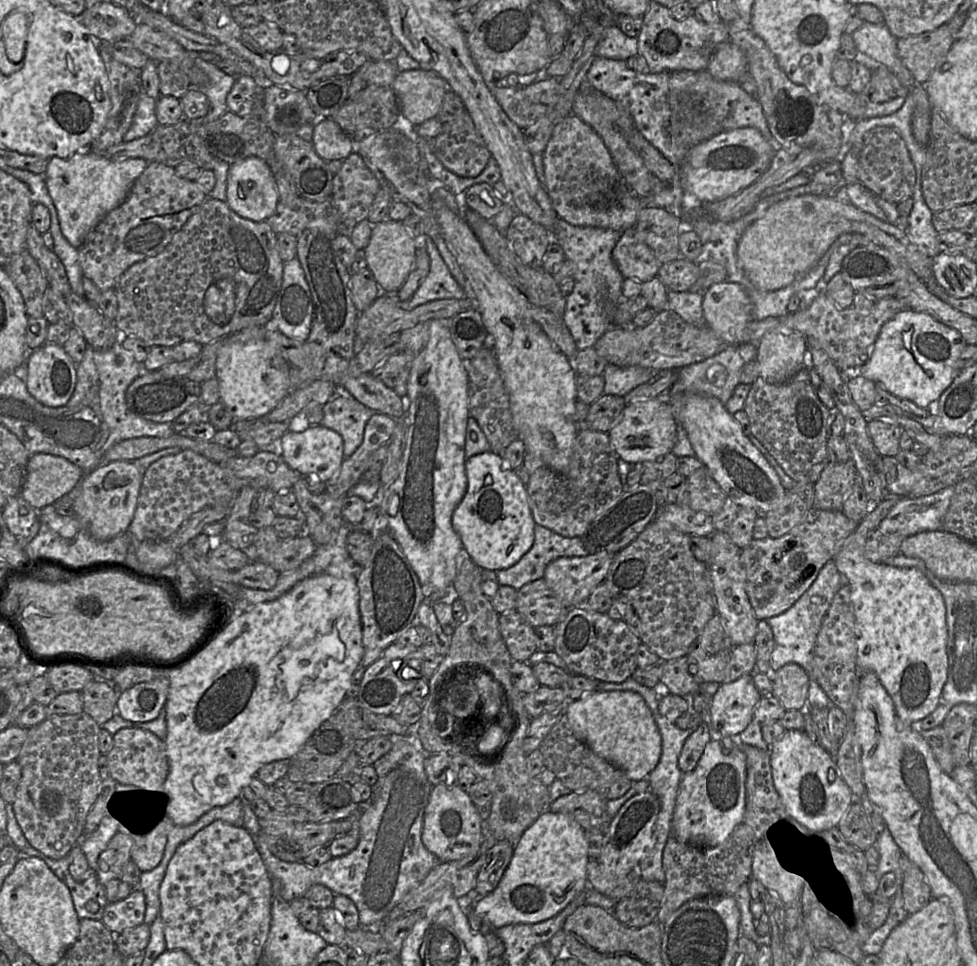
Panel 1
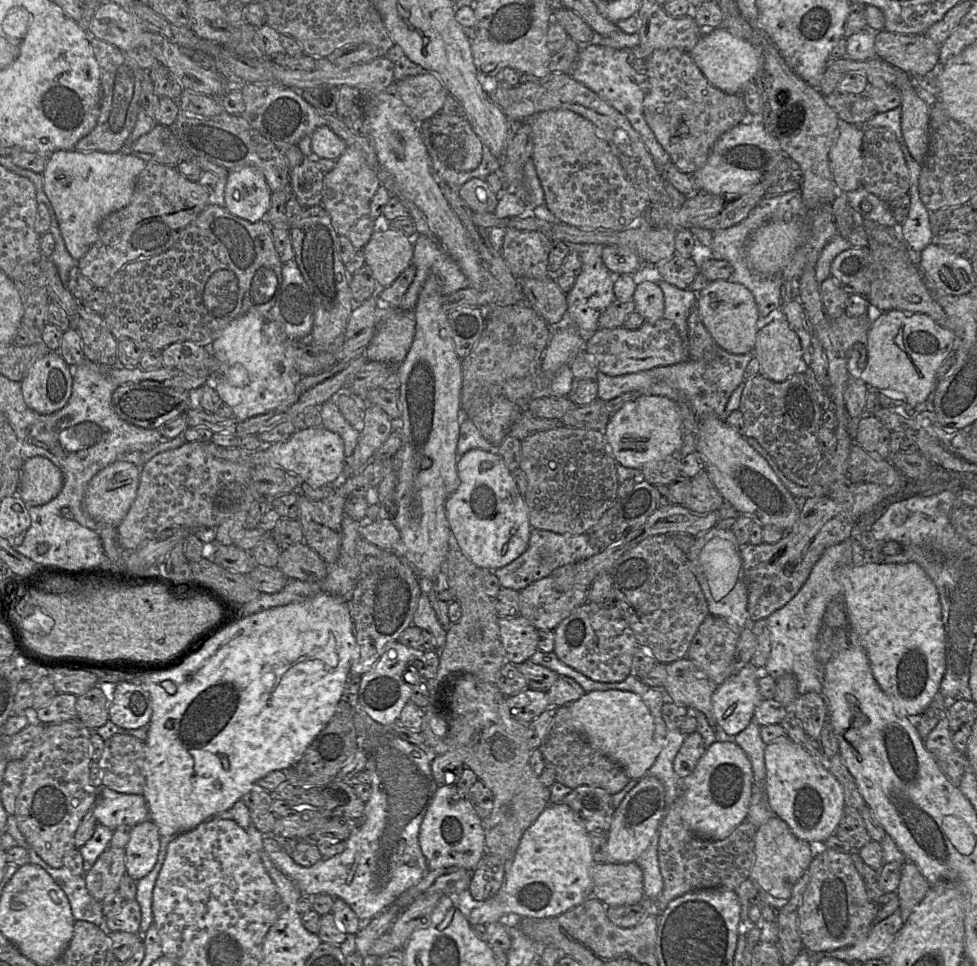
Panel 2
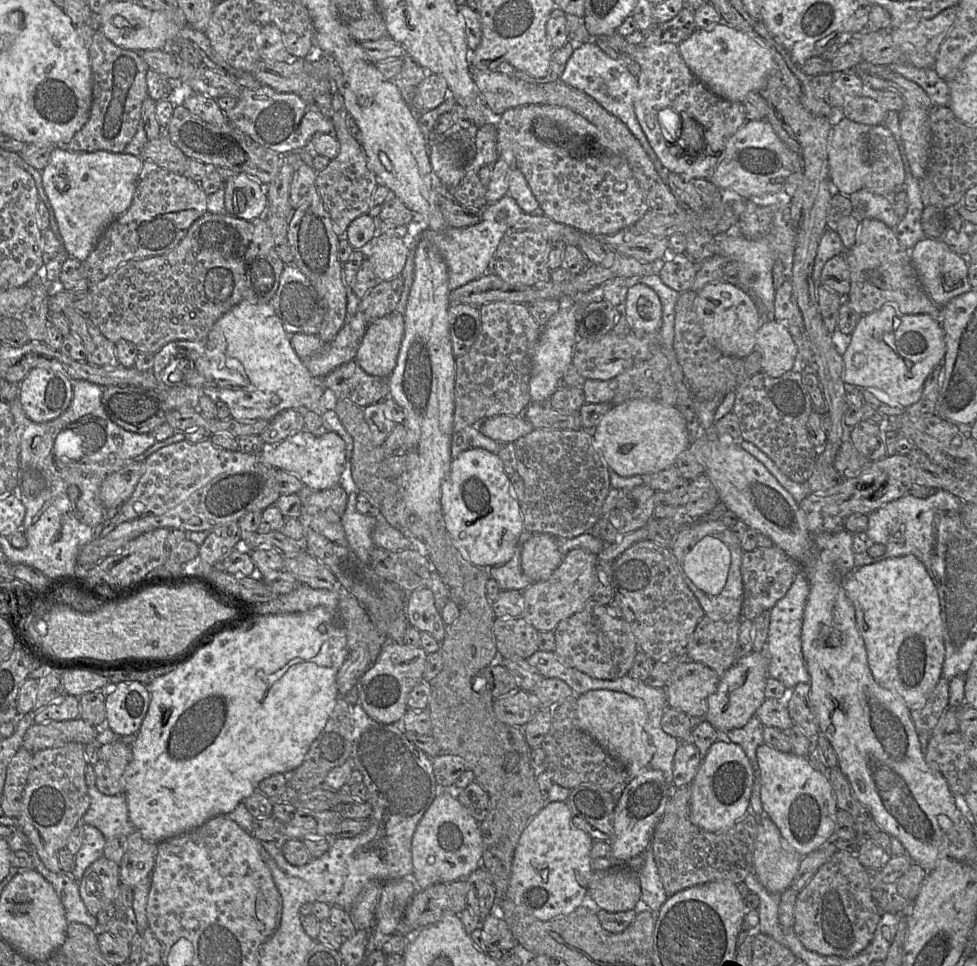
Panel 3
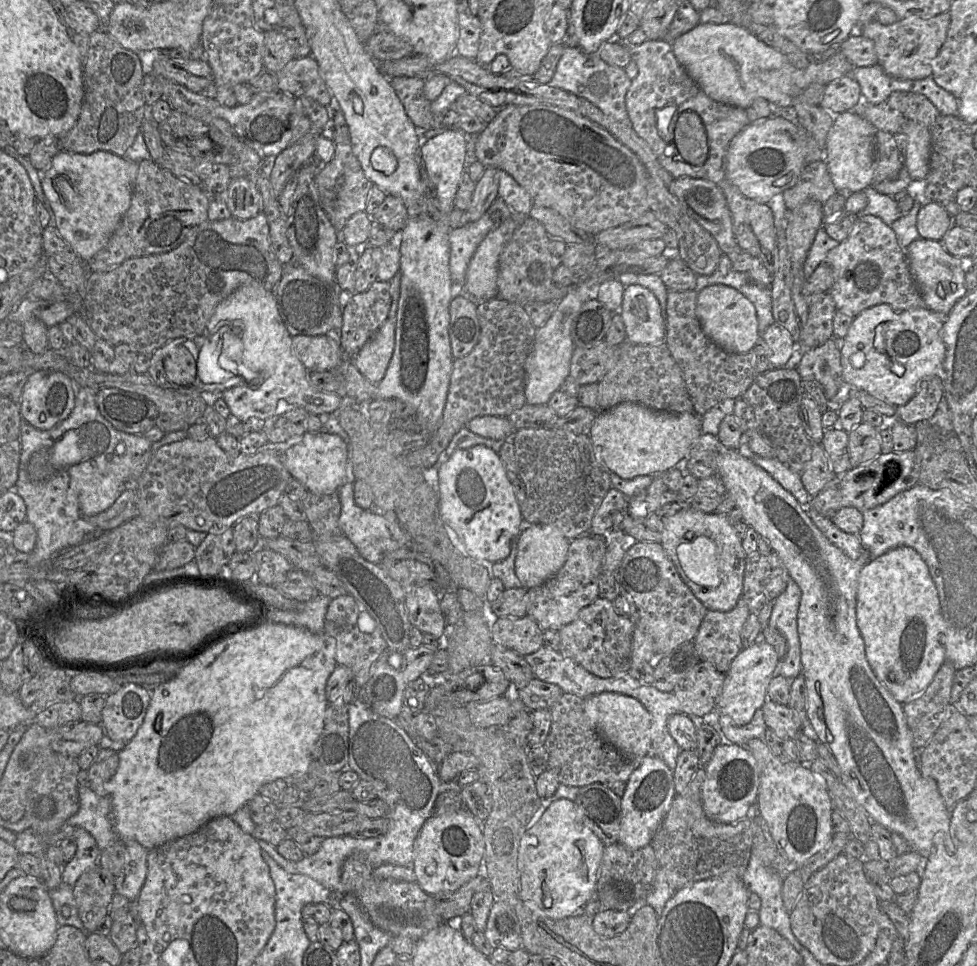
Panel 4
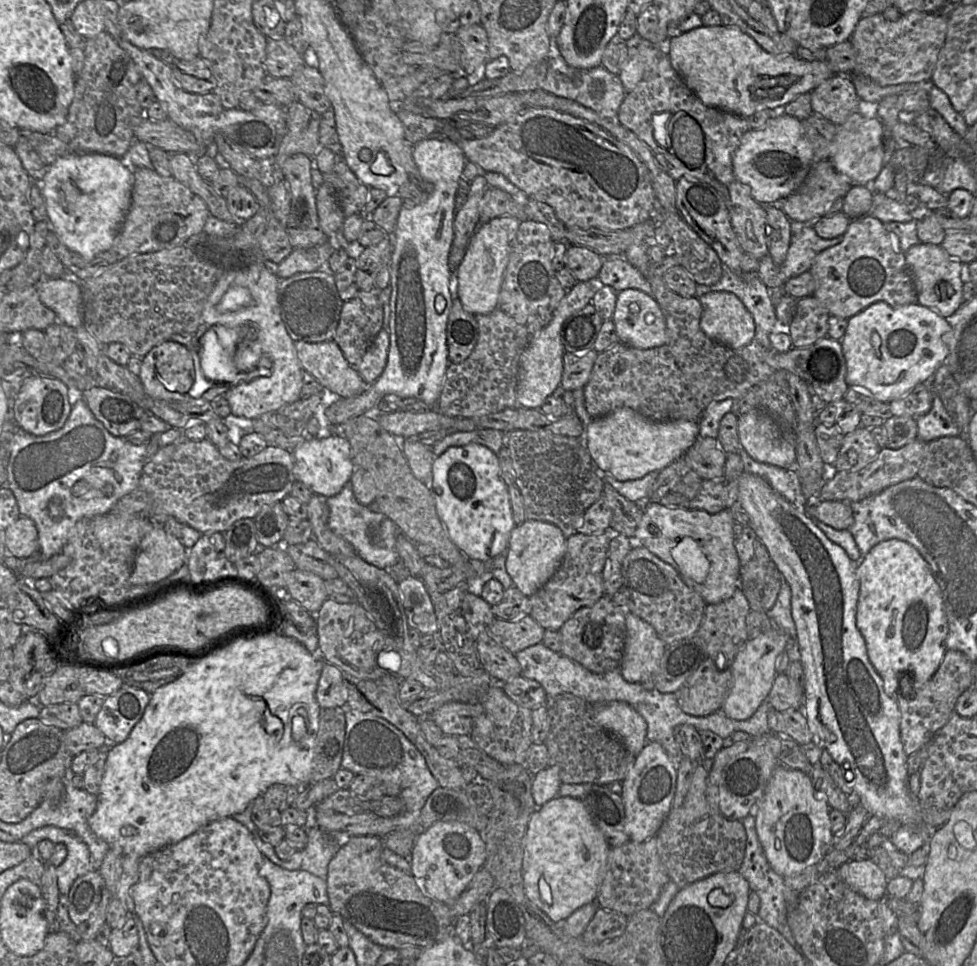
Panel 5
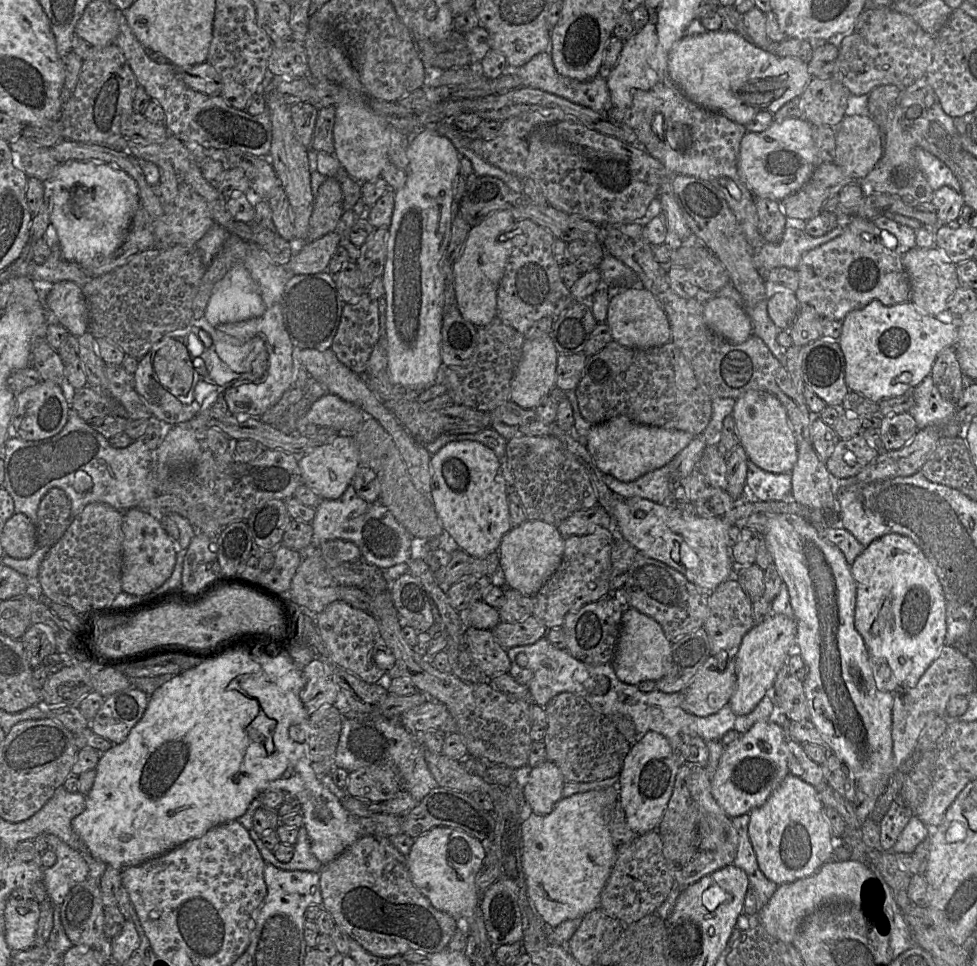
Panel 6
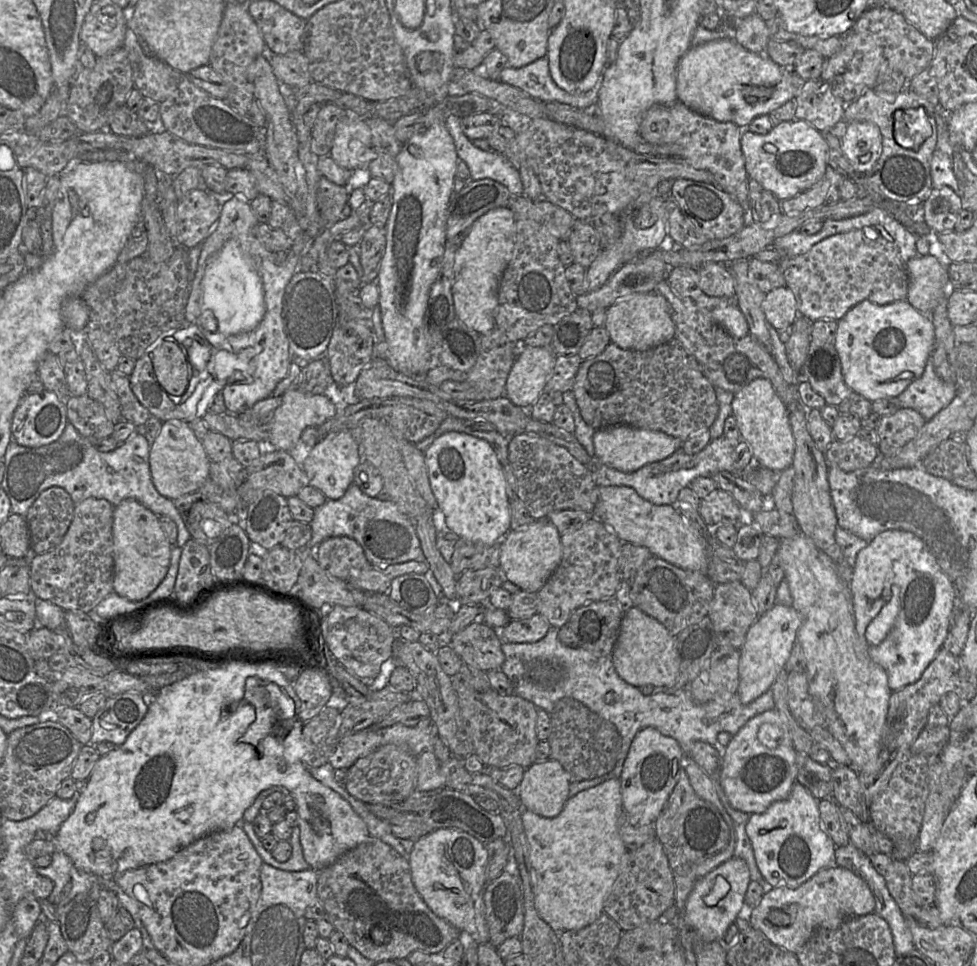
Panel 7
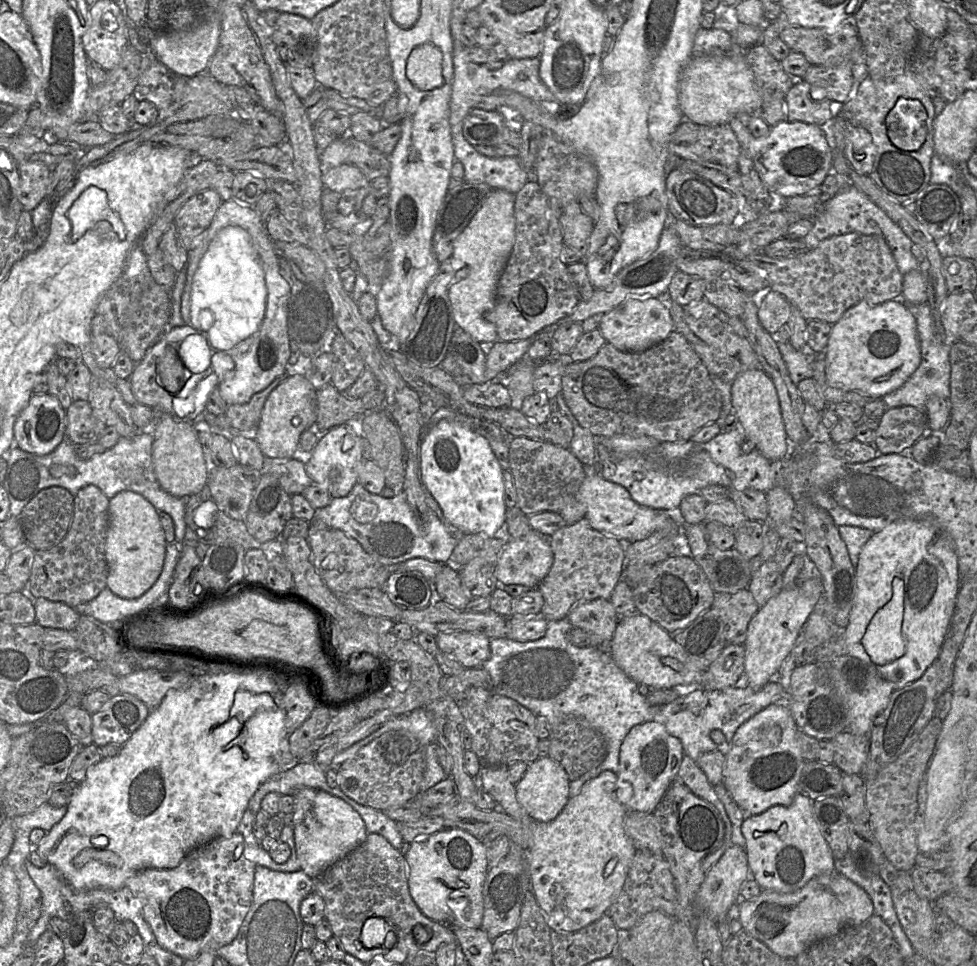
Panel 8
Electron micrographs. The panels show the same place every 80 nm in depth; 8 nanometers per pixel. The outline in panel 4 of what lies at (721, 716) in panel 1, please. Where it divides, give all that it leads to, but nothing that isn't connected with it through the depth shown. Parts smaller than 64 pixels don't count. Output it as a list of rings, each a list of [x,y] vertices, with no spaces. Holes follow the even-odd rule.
[[[763,639],[743,648],[731,662],[726,673],[716,711],[728,716],[735,725],[743,726],[749,723],[755,711],[761,708],[767,699],[768,686],[778,662],[776,649]]]

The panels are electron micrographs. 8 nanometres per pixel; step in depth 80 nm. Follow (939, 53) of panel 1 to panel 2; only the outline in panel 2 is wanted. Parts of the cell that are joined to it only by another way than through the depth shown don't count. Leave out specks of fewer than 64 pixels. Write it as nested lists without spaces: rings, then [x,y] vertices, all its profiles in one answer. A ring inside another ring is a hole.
[[[882,30],[874,40],[876,58],[903,70],[911,77],[938,68],[940,47],[924,34],[899,34]]]

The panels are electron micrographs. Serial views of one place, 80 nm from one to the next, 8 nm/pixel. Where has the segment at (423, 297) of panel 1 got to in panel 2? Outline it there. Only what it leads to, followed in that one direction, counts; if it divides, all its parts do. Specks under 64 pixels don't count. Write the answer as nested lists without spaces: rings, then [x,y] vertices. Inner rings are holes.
[[[420,235],[414,244],[412,265],[416,274],[399,306],[403,311],[413,311],[421,288],[430,275],[437,277],[439,291],[443,296],[470,285],[457,262],[438,243],[425,235]]]

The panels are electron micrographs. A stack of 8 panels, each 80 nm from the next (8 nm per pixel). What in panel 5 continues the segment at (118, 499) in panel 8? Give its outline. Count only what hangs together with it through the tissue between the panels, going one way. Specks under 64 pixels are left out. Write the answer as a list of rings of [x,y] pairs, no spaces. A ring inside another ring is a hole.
[[[154,523],[137,547],[131,585],[155,584],[166,579],[184,564],[186,550],[180,539],[167,533],[162,524]]]

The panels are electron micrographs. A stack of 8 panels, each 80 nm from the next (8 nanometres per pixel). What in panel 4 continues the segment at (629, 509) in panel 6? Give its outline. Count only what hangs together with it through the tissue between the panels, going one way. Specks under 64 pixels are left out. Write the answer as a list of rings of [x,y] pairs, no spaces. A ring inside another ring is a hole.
[[[686,507],[661,518],[663,534],[660,544],[695,597],[707,610],[732,610],[743,594],[746,554],[727,515]]]

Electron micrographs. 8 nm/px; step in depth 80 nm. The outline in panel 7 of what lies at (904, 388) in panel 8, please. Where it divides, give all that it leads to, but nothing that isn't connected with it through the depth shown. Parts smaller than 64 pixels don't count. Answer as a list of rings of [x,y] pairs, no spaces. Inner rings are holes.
[[[931,353],[921,377],[899,394],[897,400],[901,408],[911,408],[929,421],[946,408],[955,396],[955,384],[941,380],[935,373]]]

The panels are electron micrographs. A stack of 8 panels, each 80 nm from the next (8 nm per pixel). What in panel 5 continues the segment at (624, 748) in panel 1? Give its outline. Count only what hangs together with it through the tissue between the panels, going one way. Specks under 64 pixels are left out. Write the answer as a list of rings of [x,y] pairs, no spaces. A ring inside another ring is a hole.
[[[625,702],[592,705],[596,722],[618,739],[632,757],[638,755],[648,743],[644,718]]]

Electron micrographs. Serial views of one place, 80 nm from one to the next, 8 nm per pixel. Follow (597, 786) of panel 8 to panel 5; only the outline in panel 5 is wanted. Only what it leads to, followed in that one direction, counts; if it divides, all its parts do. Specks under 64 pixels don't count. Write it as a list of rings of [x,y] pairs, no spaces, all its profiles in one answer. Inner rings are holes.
[[[556,796],[532,813],[523,837],[522,877],[526,897],[553,922],[564,921],[595,897],[610,846],[580,799]]]

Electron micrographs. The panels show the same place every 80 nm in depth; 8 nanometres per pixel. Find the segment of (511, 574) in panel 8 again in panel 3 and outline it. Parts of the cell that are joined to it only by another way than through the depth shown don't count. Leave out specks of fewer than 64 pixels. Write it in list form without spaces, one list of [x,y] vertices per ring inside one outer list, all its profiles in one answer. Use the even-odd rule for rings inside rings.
[[[533,533],[521,547],[521,568],[532,583],[545,581],[563,560],[556,537],[548,533]]]

